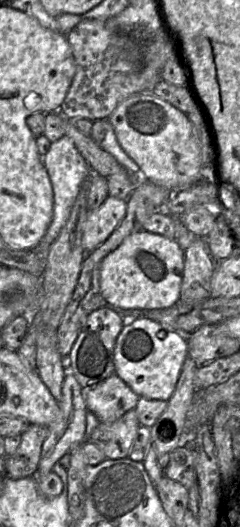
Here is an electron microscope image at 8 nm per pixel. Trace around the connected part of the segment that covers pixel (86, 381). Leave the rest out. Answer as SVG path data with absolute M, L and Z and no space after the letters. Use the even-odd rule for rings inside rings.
M108 306L91 312L80 329L78 337L66 359L66 371L70 371L83 389L89 389L115 375L114 347L124 326L124 319Z

